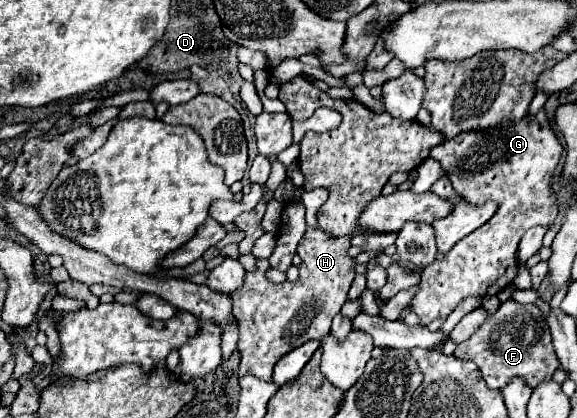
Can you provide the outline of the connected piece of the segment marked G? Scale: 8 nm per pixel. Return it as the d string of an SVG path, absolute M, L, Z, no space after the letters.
M539 109L537 115L525 115L519 121L503 121L497 127L489 129L477 129L477 131L465 131L463 135L457 135L439 147L433 147L429 157L439 161L441 167L447 171L453 189L469 203L485 203L485 201L495 201L499 205L497 213L479 229L475 229L471 235L463 237L447 255L443 261L435 261L429 267L423 269L421 273L421 283L415 299L411 301L411 311L419 315L423 325L429 325L437 317L447 317L457 303L463 297L469 295L497 295L513 281L515 269L517 269L517 245L523 233L533 227L533 225L543 225L549 227L553 219L557 217L557 193L553 191L553 173L561 157L561 143L555 137L551 123L545 115L545 109Z

